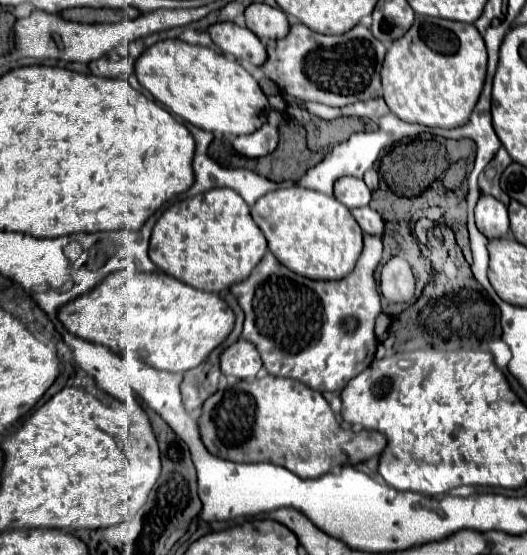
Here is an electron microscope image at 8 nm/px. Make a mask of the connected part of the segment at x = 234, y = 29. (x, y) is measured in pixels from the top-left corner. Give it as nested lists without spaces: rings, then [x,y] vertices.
[[[215,23],[209,27],[215,45],[235,59],[245,59],[253,65],[263,65],[267,61],[267,49],[261,39],[237,23]]]

